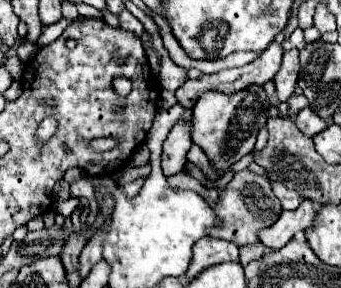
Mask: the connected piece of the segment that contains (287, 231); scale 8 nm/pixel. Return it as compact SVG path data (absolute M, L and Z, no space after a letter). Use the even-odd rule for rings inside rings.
M303 198L301 206L297 210L281 212L279 220L273 226L261 230L259 240L265 246L269 246L271 250L279 250L295 236L295 232L307 230L309 226L313 226L315 216L317 216L317 212L313 210L313 202L309 198Z

